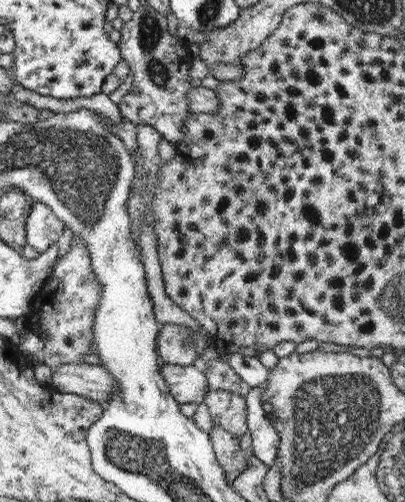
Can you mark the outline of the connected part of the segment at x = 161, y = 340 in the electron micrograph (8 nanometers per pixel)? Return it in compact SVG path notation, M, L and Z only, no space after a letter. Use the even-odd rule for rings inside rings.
M184 326L159 327L157 353L162 364L174 366L192 365L200 353L210 349L210 344L199 332L191 333Z

